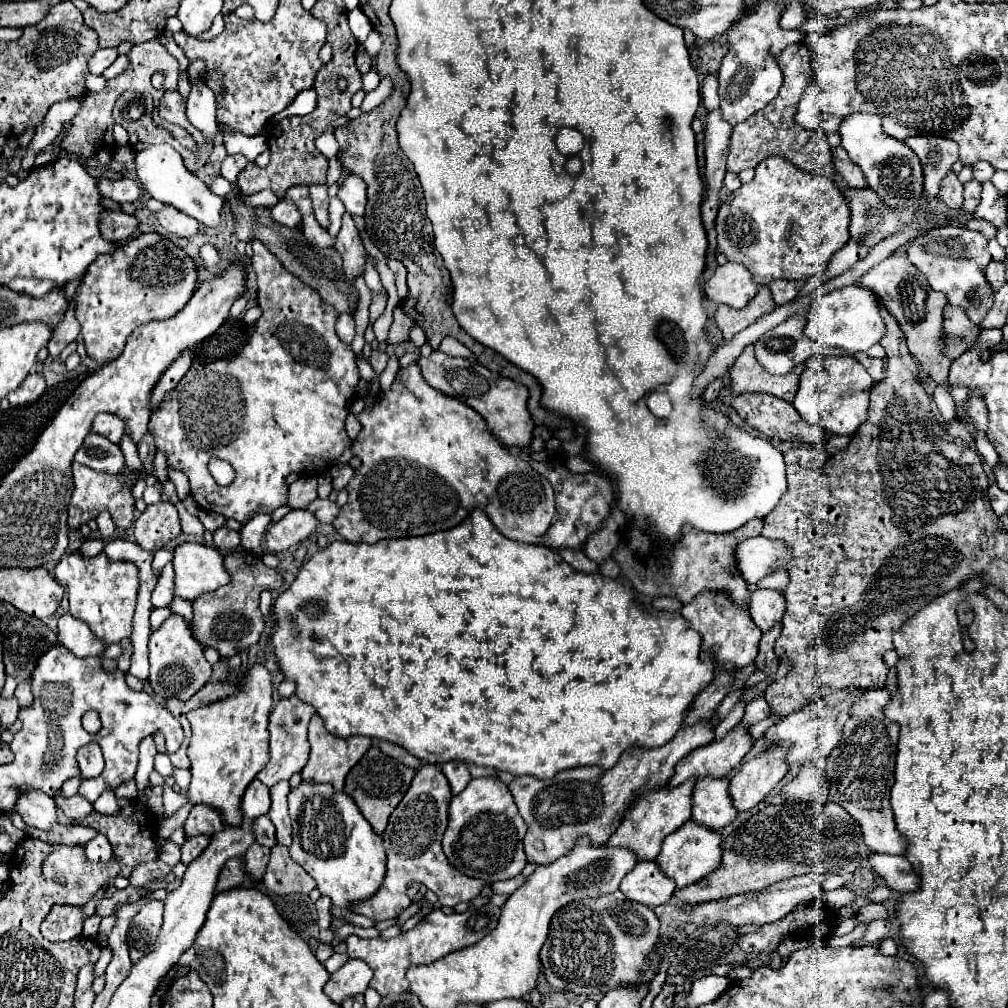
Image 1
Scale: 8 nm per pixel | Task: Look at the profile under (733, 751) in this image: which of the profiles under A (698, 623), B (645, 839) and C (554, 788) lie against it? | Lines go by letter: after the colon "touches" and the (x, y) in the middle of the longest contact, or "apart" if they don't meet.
A: apart
B: touches (681, 783)
C: touches (683, 758)

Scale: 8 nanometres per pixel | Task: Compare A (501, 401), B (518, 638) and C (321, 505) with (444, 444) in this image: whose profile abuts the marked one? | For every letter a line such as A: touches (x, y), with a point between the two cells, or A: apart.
A: touches (465, 404)
B: touches (455, 526)
C: touches (336, 516)

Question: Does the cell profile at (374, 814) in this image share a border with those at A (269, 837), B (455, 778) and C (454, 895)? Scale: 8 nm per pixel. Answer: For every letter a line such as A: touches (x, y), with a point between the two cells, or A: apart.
A: apart
B: apart
C: touches (399, 802)

